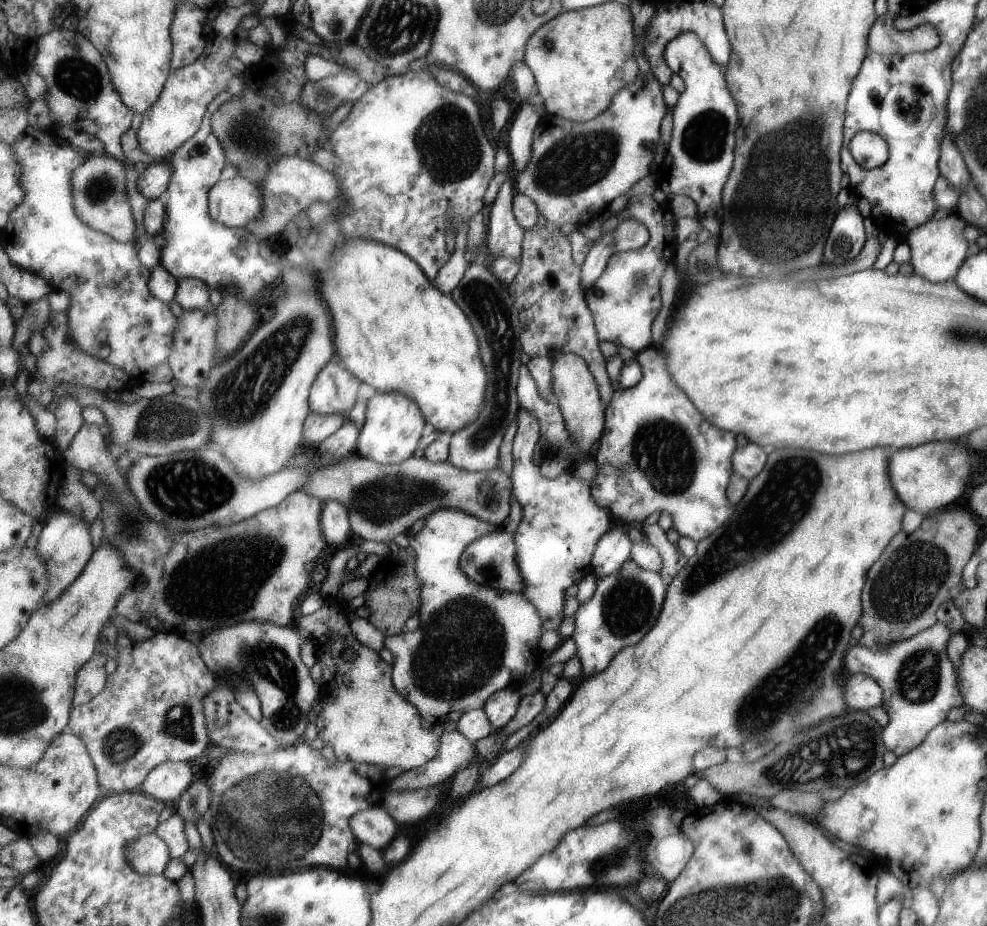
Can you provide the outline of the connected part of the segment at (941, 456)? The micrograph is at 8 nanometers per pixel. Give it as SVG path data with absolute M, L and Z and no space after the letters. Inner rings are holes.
M951 441L931 442L917 448L901 448L891 454L889 477L895 494L906 509L930 515L933 510L945 509L955 498L963 494L965 482L969 478L969 454Z

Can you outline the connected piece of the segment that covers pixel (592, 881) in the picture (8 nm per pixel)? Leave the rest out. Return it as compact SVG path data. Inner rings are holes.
M655 808L647 812L645 820L641 822L633 818L627 828L617 820L601 826L581 826L563 837L553 852L541 856L533 868L527 868L527 872L523 872L515 884L521 892L579 891L603 884L613 888L633 886L645 878L645 866L655 868L655 872L671 884L679 878L695 853L695 844L682 833L680 826L673 824L671 812L671 808ZM601 876L607 882L601 882Z

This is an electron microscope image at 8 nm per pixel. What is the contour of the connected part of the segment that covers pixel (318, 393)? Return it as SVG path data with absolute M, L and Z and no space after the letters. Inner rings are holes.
M331 359L317 375L310 392L313 413L320 415L349 416L358 404L359 384L362 380L355 376L343 362Z

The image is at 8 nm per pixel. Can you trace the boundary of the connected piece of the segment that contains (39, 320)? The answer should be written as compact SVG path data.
M48 295L31 303L27 307L21 320L16 324L17 331L14 336L13 346L18 351L26 346L29 334L33 328L44 332L47 328L46 324L50 321L49 318L52 312Z

